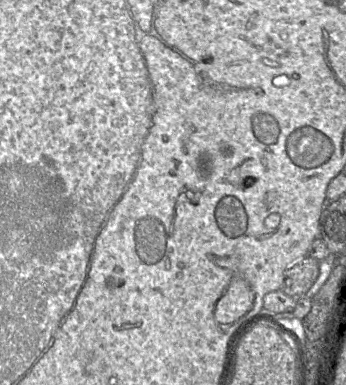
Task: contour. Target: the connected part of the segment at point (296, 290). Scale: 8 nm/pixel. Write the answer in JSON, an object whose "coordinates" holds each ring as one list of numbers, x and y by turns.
{"coordinates":[[307,255,285,269,281,290,293,298,300,298,311,288,318,275,319,261]]}

